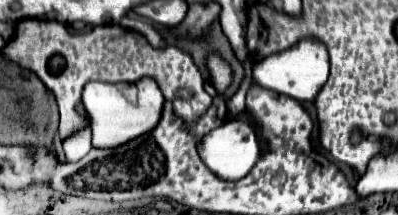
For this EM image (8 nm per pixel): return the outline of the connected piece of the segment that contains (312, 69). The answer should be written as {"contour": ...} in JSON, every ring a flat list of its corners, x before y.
{"contour":[[317,38,299,40,295,46,271,54,257,64,253,64,253,80,269,90,297,98,299,102,311,102,329,77,329,54,325,44]]}

